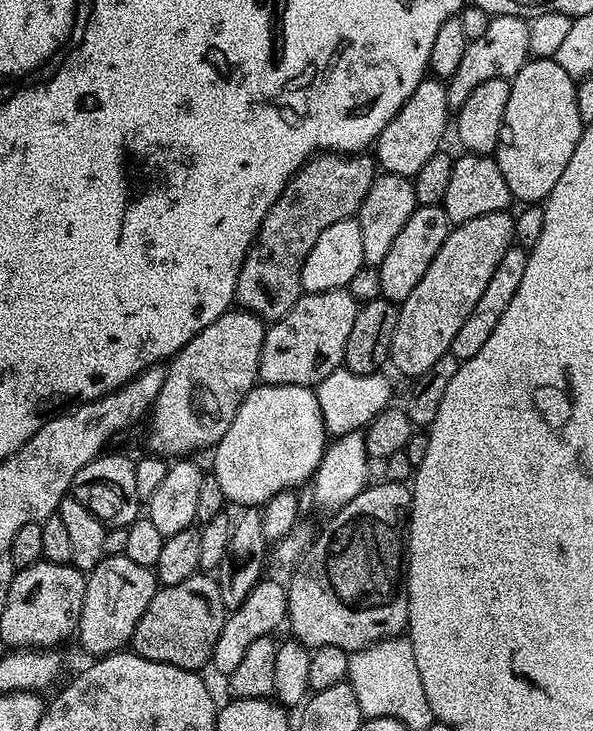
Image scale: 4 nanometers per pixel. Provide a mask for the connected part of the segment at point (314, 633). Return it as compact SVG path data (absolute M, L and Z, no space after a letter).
M384 480L379 483L369 483L368 487L362 489L345 508L339 509L333 515L336 517L317 536L315 533L314 539L309 543L308 551L295 565L294 571L296 573L293 574L292 581L287 581L288 619L286 624L287 627L292 627L291 635L309 650L318 646L338 646L351 654L357 652L360 648L367 648L369 644L374 644L377 640L399 637L408 627L408 594L405 581L402 579L402 573L406 568L406 529L412 506L412 490L407 483L399 484L393 480Z

